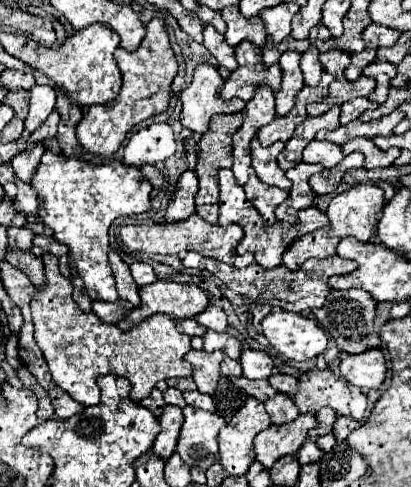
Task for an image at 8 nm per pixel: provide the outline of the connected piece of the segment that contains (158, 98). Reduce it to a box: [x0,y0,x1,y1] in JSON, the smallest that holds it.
[77,18,177,158]

